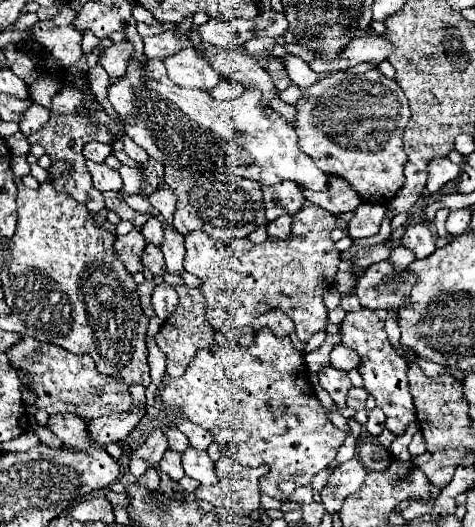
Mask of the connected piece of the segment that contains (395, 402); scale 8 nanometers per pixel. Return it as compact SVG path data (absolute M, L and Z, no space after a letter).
M371 309L347 313L341 323L341 331L343 345L349 345L361 357L357 369L363 377L363 387L367 389L367 393L375 397L377 407L383 409L387 417L385 427L395 435L401 435L407 429L407 425L415 421L415 407L407 389L407 361L401 355L397 355L397 351L391 347L391 343L387 341L387 333L383 329L383 321Z

